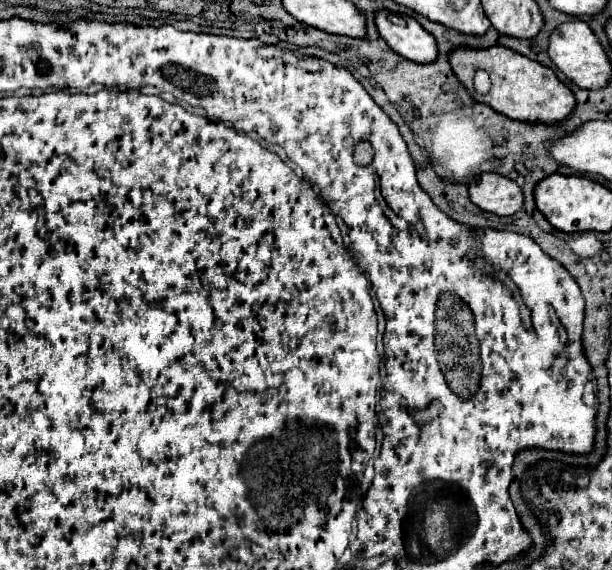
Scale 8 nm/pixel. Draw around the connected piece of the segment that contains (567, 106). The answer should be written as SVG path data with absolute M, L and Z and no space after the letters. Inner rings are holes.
M492 46L488 50L470 50L458 48L450 54L450 64L458 76L458 80L468 88L474 100L492 106L496 112L522 122L542 122L542 124L560 124L566 120L574 108L576 98L572 90L558 80L552 68L536 64L534 60L502 46ZM486 70L492 80L492 88L488 94L478 94L474 90L474 72Z

